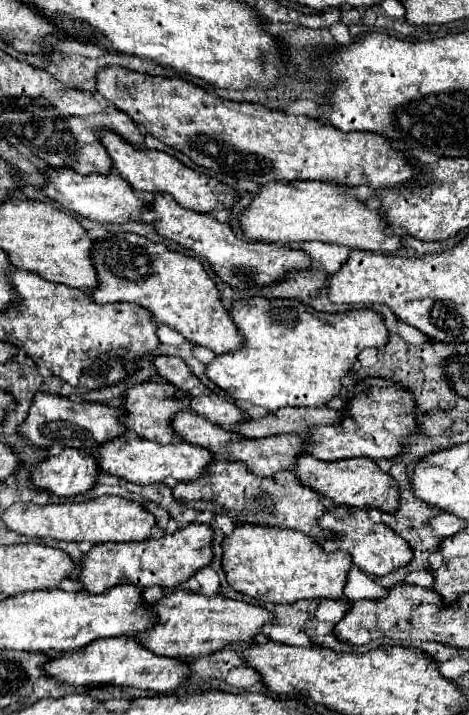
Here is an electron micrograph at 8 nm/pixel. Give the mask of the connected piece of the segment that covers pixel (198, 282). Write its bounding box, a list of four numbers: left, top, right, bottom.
[90,231,242,353]

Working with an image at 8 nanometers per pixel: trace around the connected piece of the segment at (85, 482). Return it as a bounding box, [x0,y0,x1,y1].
[30,449,96,497]

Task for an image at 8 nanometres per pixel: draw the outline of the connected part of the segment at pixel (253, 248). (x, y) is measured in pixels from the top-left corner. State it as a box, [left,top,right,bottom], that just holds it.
[148,193,312,289]

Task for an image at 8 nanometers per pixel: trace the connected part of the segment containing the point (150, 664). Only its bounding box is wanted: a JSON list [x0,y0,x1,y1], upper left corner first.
[42,635,188,693]

